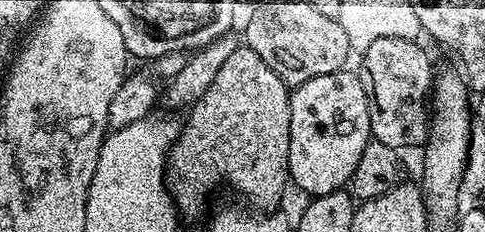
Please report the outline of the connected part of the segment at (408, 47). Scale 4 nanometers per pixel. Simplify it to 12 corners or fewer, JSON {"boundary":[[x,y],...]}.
{"boundary":[[403,37],[359,55],[383,145],[420,148],[429,137],[435,70]]}

